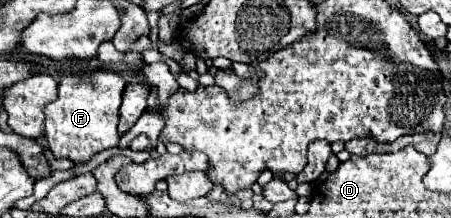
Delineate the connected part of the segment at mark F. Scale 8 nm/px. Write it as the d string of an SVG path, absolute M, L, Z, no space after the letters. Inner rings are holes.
M107 70L85 76L65 76L59 82L59 96L45 106L45 138L55 158L67 158L73 164L85 164L105 148L119 144L119 106L125 80Z

